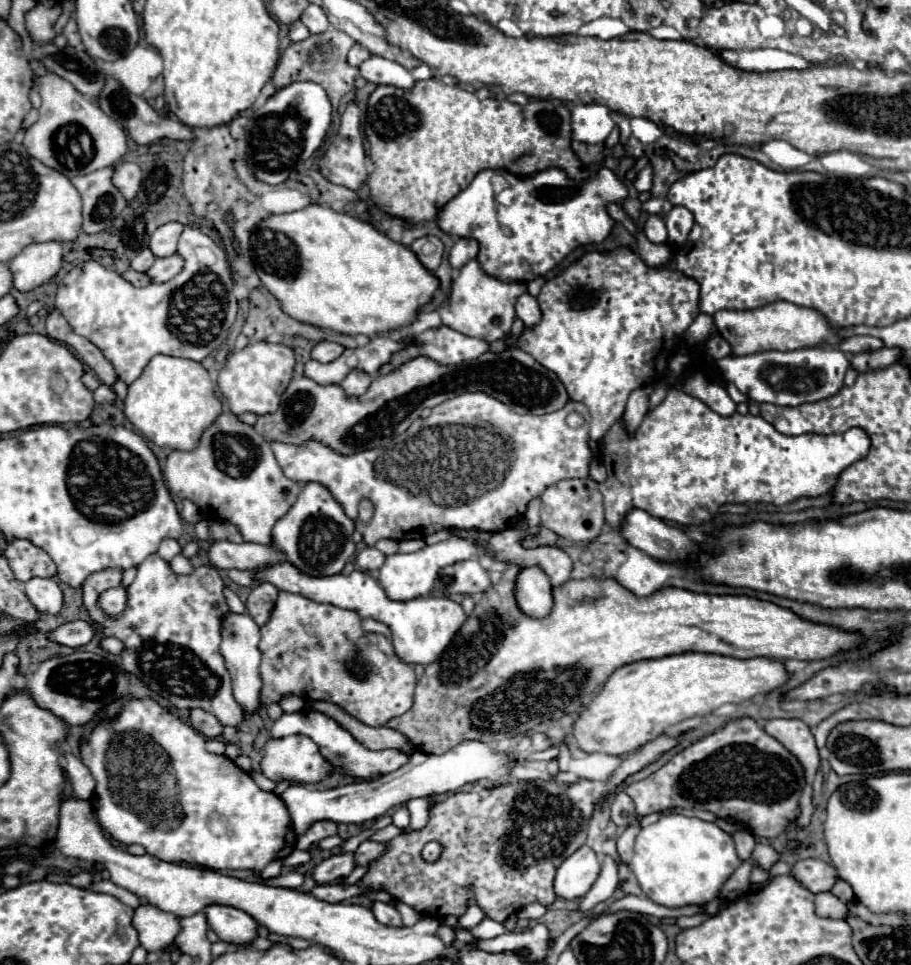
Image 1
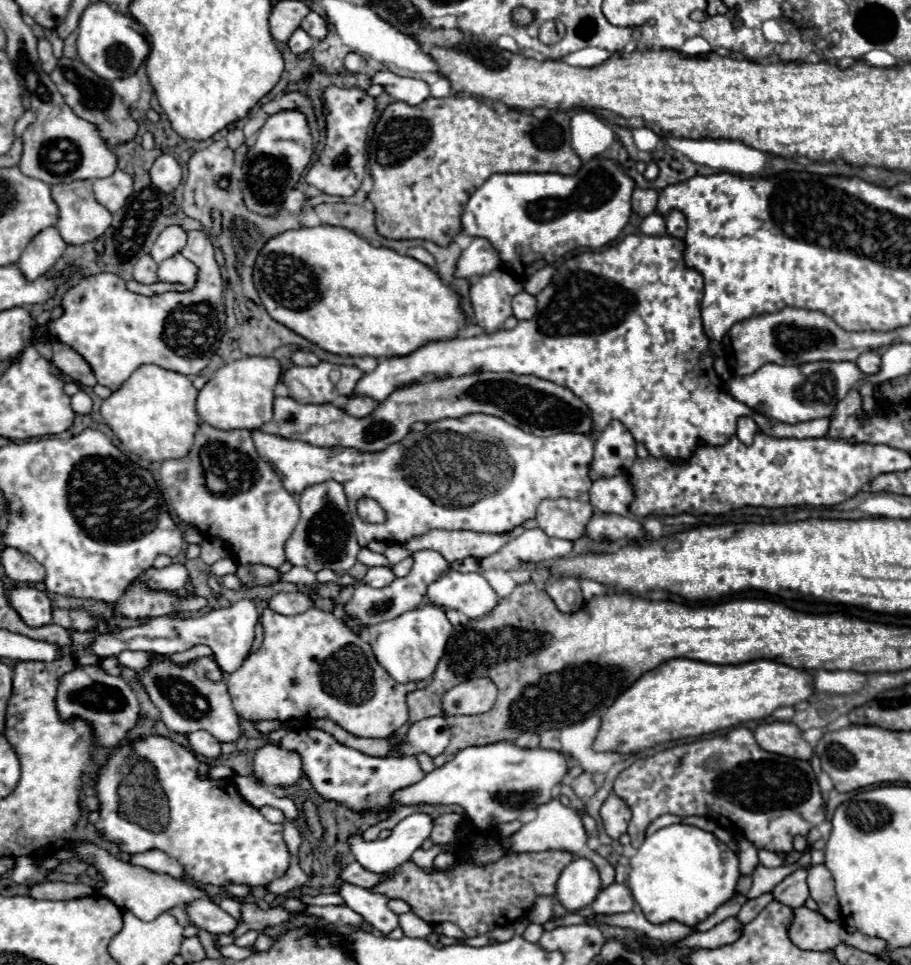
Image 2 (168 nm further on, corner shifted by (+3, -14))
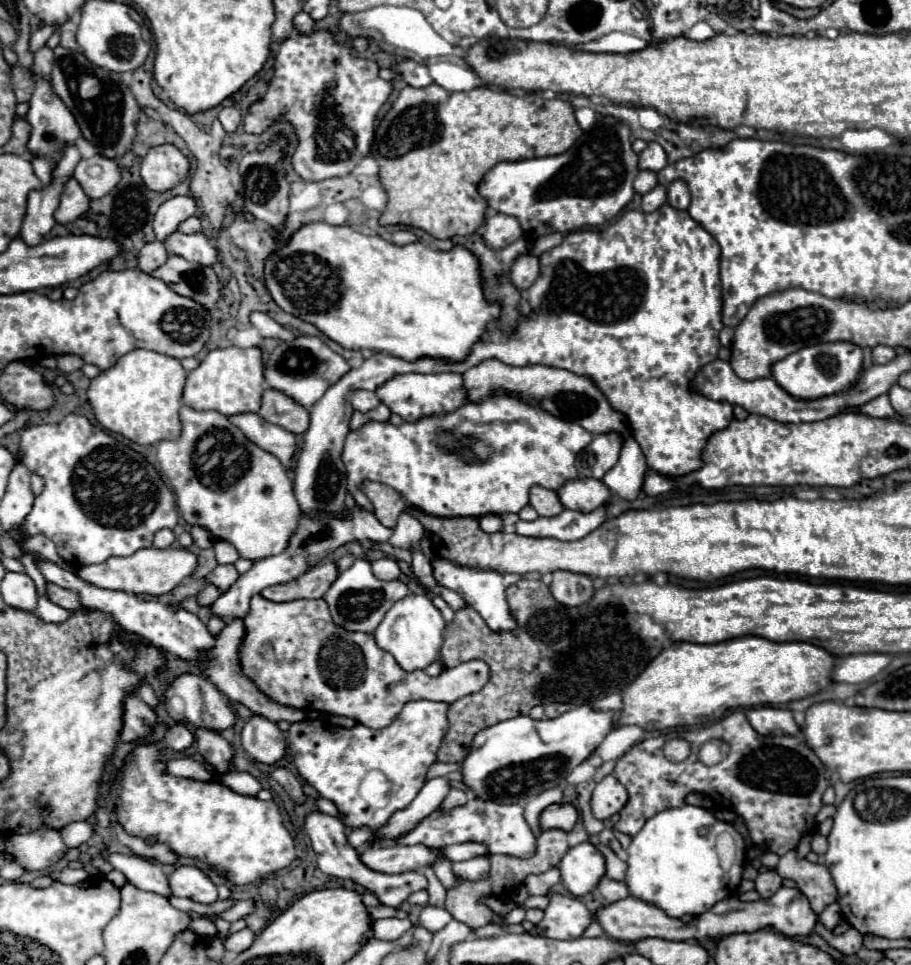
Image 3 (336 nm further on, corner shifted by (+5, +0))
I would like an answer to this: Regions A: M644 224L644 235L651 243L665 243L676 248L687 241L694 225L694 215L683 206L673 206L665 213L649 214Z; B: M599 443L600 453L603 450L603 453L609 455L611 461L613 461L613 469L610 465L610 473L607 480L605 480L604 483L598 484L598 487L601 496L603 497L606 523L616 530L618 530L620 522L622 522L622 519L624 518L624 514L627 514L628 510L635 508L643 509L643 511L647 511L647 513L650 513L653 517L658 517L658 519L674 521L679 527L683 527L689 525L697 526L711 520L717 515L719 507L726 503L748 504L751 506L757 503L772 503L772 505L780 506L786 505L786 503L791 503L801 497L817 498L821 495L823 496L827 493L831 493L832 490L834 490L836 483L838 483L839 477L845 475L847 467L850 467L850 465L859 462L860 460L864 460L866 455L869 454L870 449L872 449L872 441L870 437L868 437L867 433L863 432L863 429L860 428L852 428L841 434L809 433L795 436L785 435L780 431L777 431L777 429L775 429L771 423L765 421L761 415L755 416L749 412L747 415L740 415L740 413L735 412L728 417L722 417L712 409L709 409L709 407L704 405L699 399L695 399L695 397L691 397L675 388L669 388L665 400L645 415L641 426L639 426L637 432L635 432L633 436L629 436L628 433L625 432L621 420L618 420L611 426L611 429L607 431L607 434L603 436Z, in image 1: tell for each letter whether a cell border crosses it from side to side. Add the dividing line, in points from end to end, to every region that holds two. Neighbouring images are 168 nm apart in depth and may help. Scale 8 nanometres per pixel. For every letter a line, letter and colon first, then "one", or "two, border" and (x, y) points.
A: two, border (664, 213), (663, 219), (668, 243)
B: one

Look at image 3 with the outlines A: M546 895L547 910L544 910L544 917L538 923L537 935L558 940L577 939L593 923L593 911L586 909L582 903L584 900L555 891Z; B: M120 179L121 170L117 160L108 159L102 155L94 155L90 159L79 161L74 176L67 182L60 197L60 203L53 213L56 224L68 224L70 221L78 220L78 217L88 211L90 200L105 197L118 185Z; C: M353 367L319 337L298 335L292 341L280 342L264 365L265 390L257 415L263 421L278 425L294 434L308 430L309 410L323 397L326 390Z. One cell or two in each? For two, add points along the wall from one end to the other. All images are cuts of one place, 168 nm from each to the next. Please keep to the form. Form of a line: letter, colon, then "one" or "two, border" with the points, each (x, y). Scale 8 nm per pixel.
A: one
B: two, border (72, 178), (81, 189), (91, 199)
C: two, border (266, 387), (283, 392), (308, 410)

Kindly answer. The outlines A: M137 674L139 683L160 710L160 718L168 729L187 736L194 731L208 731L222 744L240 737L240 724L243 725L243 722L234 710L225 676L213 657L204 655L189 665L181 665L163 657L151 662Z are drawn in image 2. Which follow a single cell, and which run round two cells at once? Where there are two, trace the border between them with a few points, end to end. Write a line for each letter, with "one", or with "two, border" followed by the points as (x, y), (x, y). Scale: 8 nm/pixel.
A: one

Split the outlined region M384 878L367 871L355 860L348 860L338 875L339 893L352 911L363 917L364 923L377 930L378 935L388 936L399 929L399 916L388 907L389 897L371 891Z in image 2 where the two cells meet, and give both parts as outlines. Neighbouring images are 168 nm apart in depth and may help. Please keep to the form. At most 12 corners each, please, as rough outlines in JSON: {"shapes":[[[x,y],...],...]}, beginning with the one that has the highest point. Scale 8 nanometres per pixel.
{"shapes":[[[348,860],[338,883],[371,889],[384,878]],[[339,883],[346,906],[378,935],[399,929],[389,897]]]}

